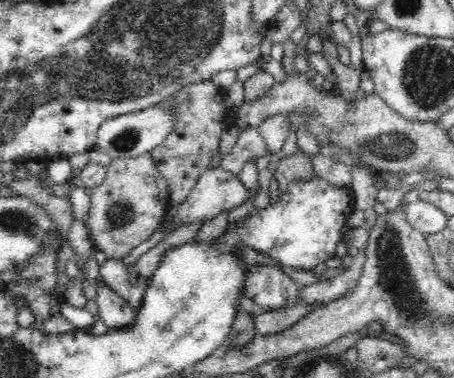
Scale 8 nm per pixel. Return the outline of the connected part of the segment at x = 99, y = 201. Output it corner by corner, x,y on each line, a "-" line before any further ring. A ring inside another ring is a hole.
151,153
137,158
112,159
104,183
92,189
90,200
91,210
85,224
93,246
107,258
121,259
154,234
171,205
168,184
156,168

